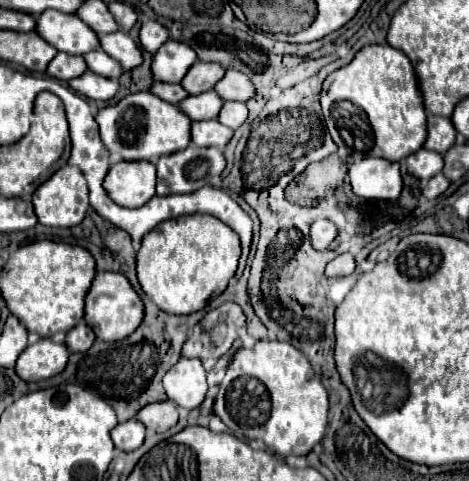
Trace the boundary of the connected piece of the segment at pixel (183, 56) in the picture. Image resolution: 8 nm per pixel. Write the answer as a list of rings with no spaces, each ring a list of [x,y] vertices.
[[[168,40],[154,54],[154,62],[152,62],[154,80],[172,82],[172,84],[182,82],[182,78],[186,76],[186,72],[190,70],[190,66],[196,60],[198,60],[198,56],[188,44],[176,42],[176,40]]]

